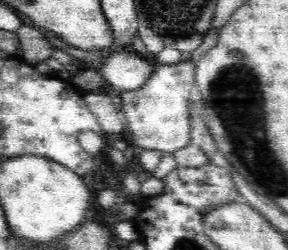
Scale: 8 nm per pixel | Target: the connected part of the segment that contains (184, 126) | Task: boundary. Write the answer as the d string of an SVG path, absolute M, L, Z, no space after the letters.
M189 61L155 65L152 77L139 90L116 93L122 100L121 113L135 148L157 149L173 154L191 144L189 97L191 89L196 85L194 70L194 64Z

